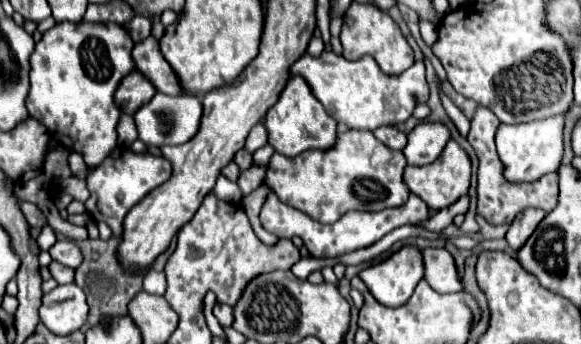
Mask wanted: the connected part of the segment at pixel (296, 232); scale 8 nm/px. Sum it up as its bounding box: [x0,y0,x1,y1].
[260,192,430,258]

